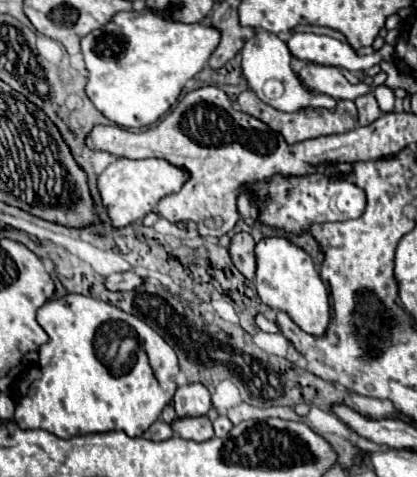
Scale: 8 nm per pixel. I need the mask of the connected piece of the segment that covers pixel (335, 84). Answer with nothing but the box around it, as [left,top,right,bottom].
[299,62,371,100]

